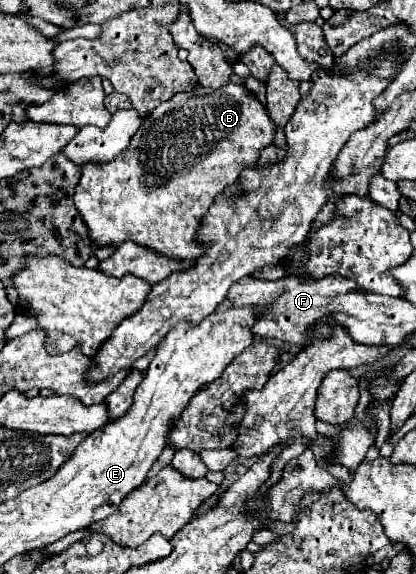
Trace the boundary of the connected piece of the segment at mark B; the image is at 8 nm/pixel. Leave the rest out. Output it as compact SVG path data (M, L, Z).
M230 82L218 90L198 86L192 92L174 94L144 118L140 130L118 160L98 164L98 168L94 164L82 168L74 206L88 228L88 238L96 248L118 248L122 242L132 240L172 260L196 260L202 248L194 244L194 228L198 228L216 196L226 192L228 186L234 186L244 168L258 164L260 150L273 141L274 128L275 124L266 116L266 108L252 94L246 94L246 88L240 84Z

